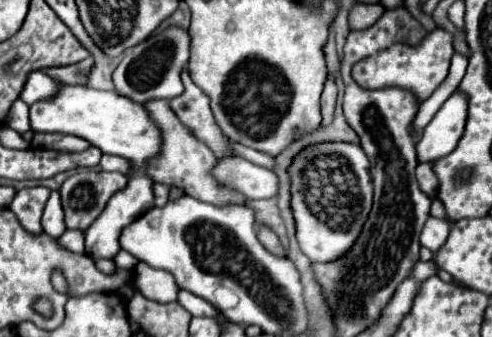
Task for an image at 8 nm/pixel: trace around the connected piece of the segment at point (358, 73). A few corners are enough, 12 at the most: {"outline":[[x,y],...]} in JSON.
{"outline":[[435,29],[353,65],[365,89],[407,89],[421,103],[445,81],[455,53]]}

